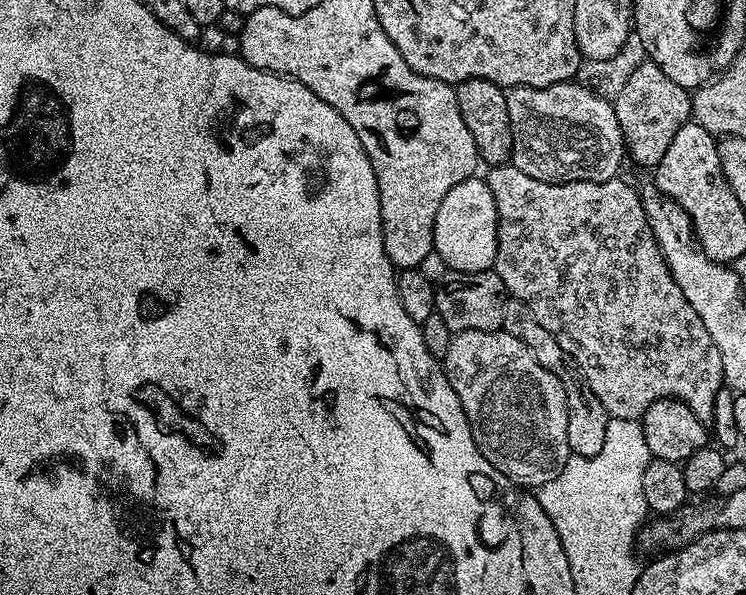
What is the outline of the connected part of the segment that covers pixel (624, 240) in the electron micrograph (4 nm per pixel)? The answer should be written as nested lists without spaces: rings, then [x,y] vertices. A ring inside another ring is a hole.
[[[510,162],[489,167],[487,171],[486,179],[490,186],[490,194],[494,194],[494,206],[498,210],[498,254],[494,271],[498,274],[498,278],[502,278],[504,290],[509,297],[526,302],[534,318],[538,318],[538,322],[542,322],[542,326],[546,326],[546,330],[554,334],[558,346],[562,346],[565,356],[576,365],[584,378],[584,383],[594,394],[594,398],[602,402],[609,417],[614,420],[640,420],[646,409],[654,402],[675,398],[681,400],[686,406],[690,406],[690,410],[694,410],[694,418],[698,418],[698,422],[702,422],[705,426],[711,425],[714,418],[714,398],[718,396],[724,384],[722,354],[718,354],[718,346],[714,338],[710,338],[706,326],[702,326],[702,318],[694,314],[694,306],[686,302],[678,282],[674,282],[664,261],[662,250],[650,230],[650,222],[646,218],[641,193],[635,192],[624,178],[606,182],[575,180],[565,184],[551,184],[542,182],[538,178],[530,178],[530,174],[522,174],[522,170],[518,170]]]

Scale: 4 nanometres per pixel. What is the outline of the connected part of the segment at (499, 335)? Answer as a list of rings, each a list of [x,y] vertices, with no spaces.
[[[503,330],[455,333],[442,363],[450,386],[454,386],[454,394],[458,394],[458,402],[462,402],[462,410],[466,410],[478,450],[507,480],[525,490],[539,490],[559,474],[570,455],[566,438],[568,403],[562,382],[551,368],[543,368],[521,340]]]

